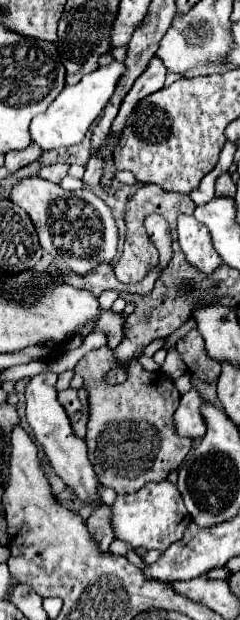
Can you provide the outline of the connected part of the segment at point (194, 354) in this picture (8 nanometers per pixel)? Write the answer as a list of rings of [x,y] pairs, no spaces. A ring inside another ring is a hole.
[[[197,329],[189,331],[181,341],[177,341],[177,351],[181,353],[189,373],[199,379],[217,379],[221,373],[221,365],[207,357],[207,351],[203,347],[203,337]]]

